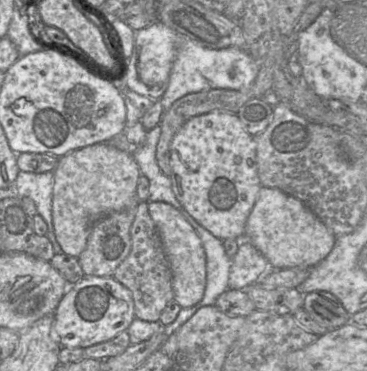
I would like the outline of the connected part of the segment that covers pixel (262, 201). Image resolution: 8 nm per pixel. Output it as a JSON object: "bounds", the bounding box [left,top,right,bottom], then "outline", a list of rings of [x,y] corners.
{"bounds":[243,186,334,268],"outline":[[[261,186],[255,204],[247,218],[243,239],[249,241],[268,261],[270,268],[314,267],[333,249],[334,234],[299,199],[278,188]]]}

